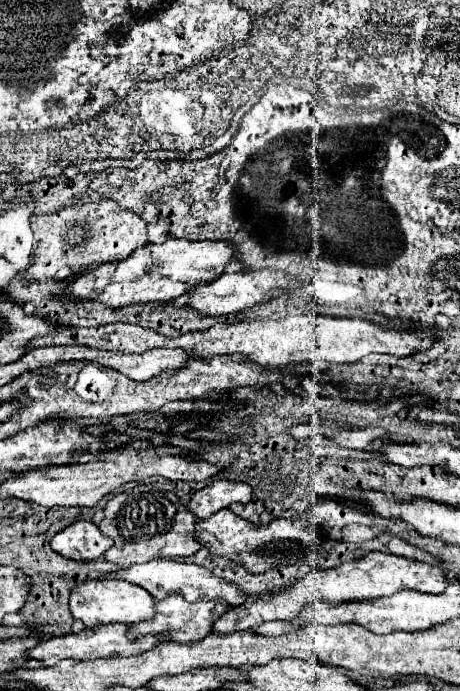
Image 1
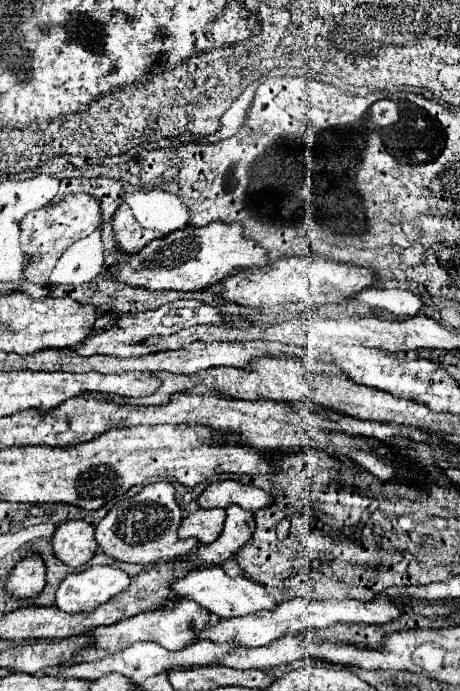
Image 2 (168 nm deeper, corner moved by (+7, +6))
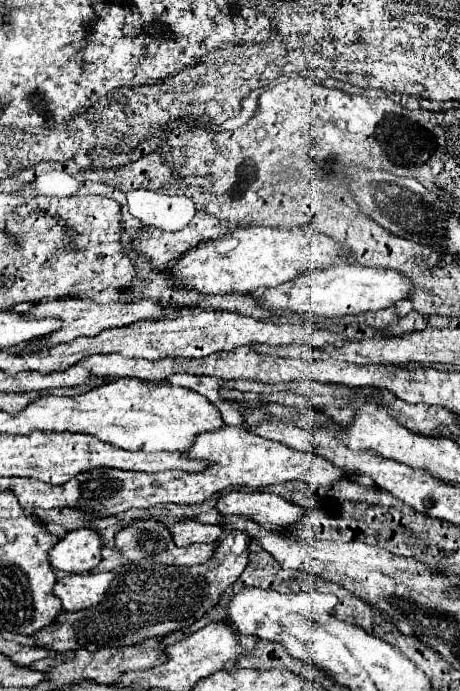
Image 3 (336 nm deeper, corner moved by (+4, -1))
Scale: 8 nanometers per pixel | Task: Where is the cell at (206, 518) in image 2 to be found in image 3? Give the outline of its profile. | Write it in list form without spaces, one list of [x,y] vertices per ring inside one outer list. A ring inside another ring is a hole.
[[[184,520],[172,526],[172,536],[176,546],[188,546],[194,542],[216,542],[222,536],[220,524],[202,524],[196,520]]]

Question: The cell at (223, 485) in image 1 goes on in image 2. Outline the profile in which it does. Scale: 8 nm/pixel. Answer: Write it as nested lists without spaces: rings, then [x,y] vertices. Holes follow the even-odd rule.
[[[223,479],[223,481],[211,483],[197,501],[199,501],[199,507],[203,507],[203,509],[217,509],[217,507],[227,509],[229,505],[239,505],[251,513],[257,509],[271,507],[275,503],[271,493],[257,489],[253,485],[243,485],[233,479]]]

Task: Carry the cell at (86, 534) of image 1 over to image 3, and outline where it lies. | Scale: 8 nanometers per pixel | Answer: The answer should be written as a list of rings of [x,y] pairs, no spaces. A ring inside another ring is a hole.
[[[72,530],[50,550],[50,564],[62,572],[90,572],[102,560],[100,550],[102,542],[94,530]]]

